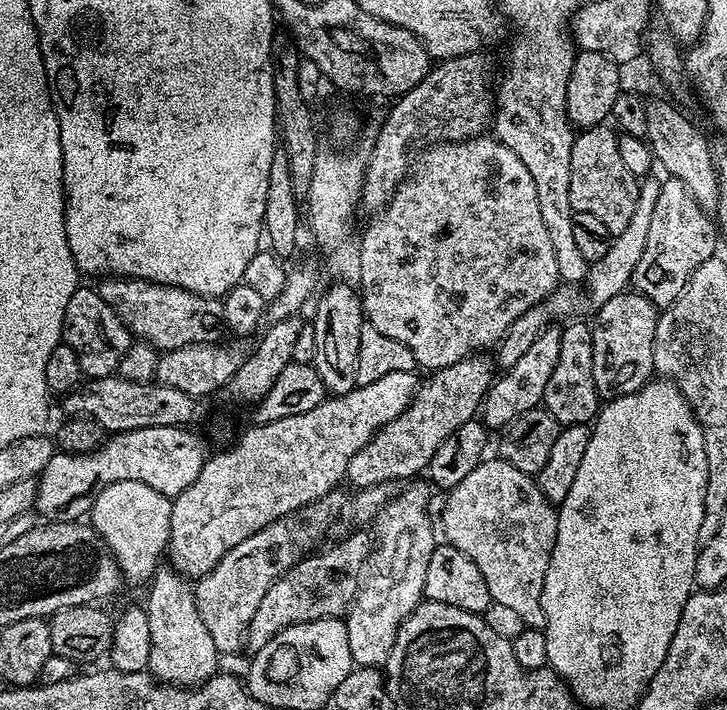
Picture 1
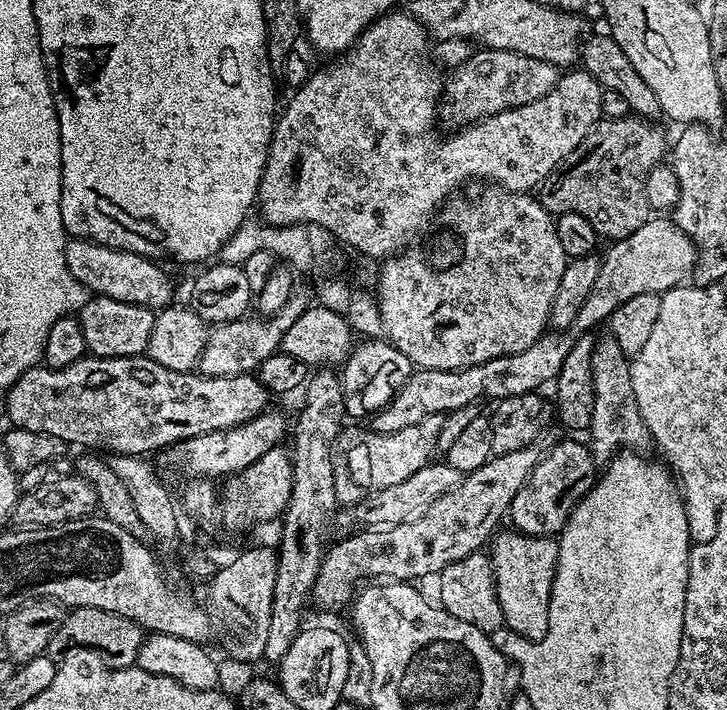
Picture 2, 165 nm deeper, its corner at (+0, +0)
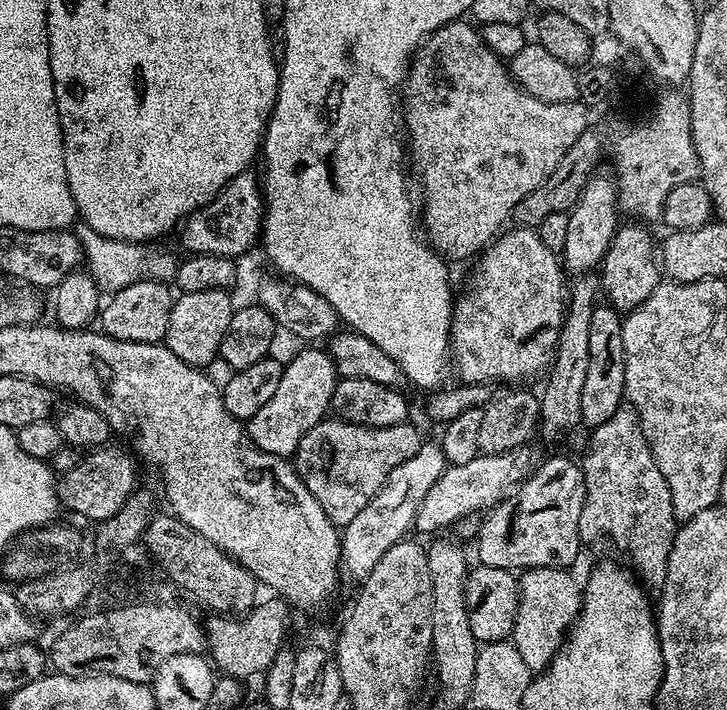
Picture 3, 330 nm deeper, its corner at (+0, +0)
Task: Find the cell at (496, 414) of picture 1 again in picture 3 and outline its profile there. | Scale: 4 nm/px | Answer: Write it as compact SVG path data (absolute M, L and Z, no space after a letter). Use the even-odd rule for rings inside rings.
M593 174L586 182L582 194L576 200L576 205L568 212L570 223L566 233L566 246L562 253L562 268L565 273L571 274L573 272L573 277L582 277L594 270L591 268L599 269L603 265L604 255L618 227L616 216L618 217L618 201L616 198L615 179L611 175L600 176L600 174Z

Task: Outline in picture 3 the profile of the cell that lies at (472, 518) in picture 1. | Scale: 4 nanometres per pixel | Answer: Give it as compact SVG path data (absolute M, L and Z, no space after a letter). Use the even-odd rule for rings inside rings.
M529 568L519 573L520 597L510 641L522 654L522 659L532 674L547 669L556 656L556 651L564 643L569 628L580 615L582 584L572 574L566 568Z

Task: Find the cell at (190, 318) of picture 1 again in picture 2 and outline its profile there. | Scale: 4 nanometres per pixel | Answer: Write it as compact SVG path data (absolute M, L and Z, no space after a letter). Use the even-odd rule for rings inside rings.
M79 238L69 239L65 243L64 257L66 270L70 270L76 283L83 285L89 293L153 310L169 307L173 303L172 280L156 265L159 263L155 259Z

